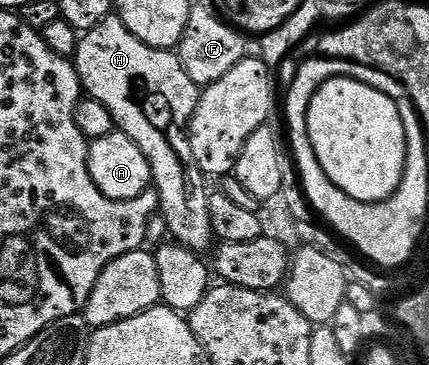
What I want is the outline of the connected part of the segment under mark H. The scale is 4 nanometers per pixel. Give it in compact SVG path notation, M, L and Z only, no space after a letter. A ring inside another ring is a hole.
M110 17L81 34L74 66L87 98L102 101L110 109L113 124L142 149L151 165L152 187L160 194L159 214L164 216L169 236L191 251L211 252L210 188L190 153L187 132L201 88L186 77L179 54L144 44L119 17Z

